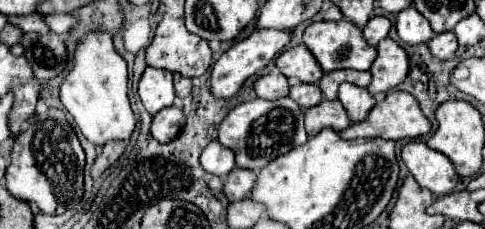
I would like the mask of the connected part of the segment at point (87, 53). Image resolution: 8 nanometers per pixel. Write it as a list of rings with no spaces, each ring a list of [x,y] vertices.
[[[89,32],[75,50],[75,66],[61,84],[61,102],[83,136],[95,146],[109,140],[127,142],[137,126],[127,96],[127,62],[115,52],[109,32]]]

